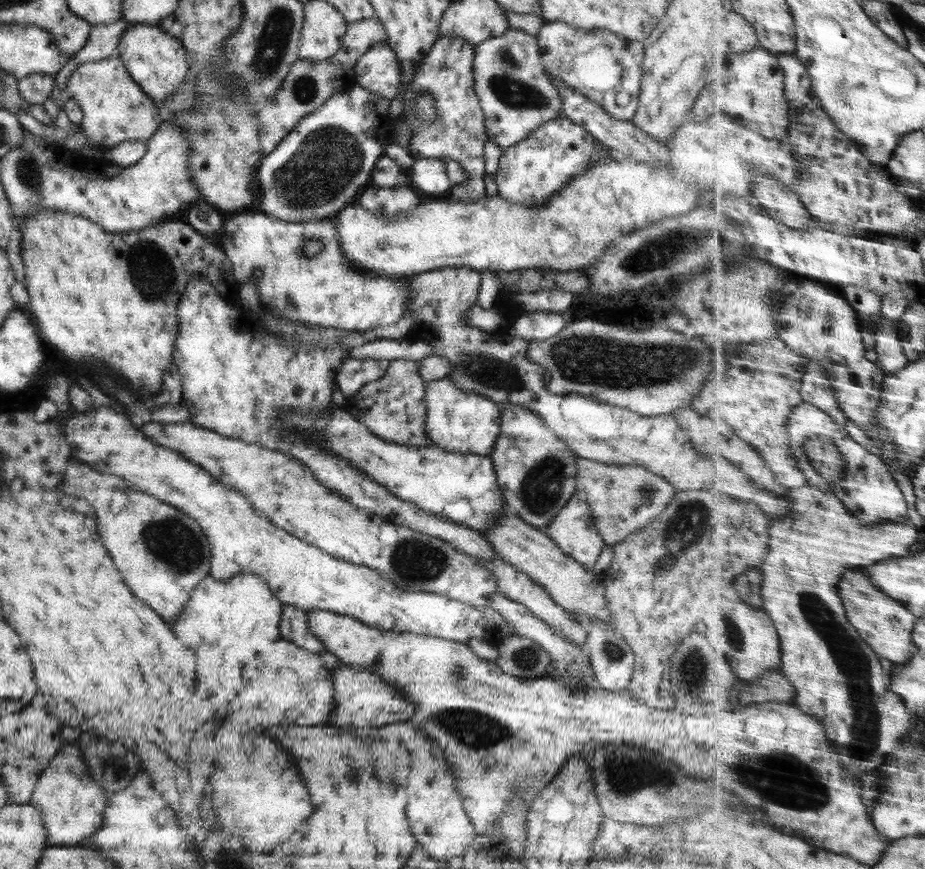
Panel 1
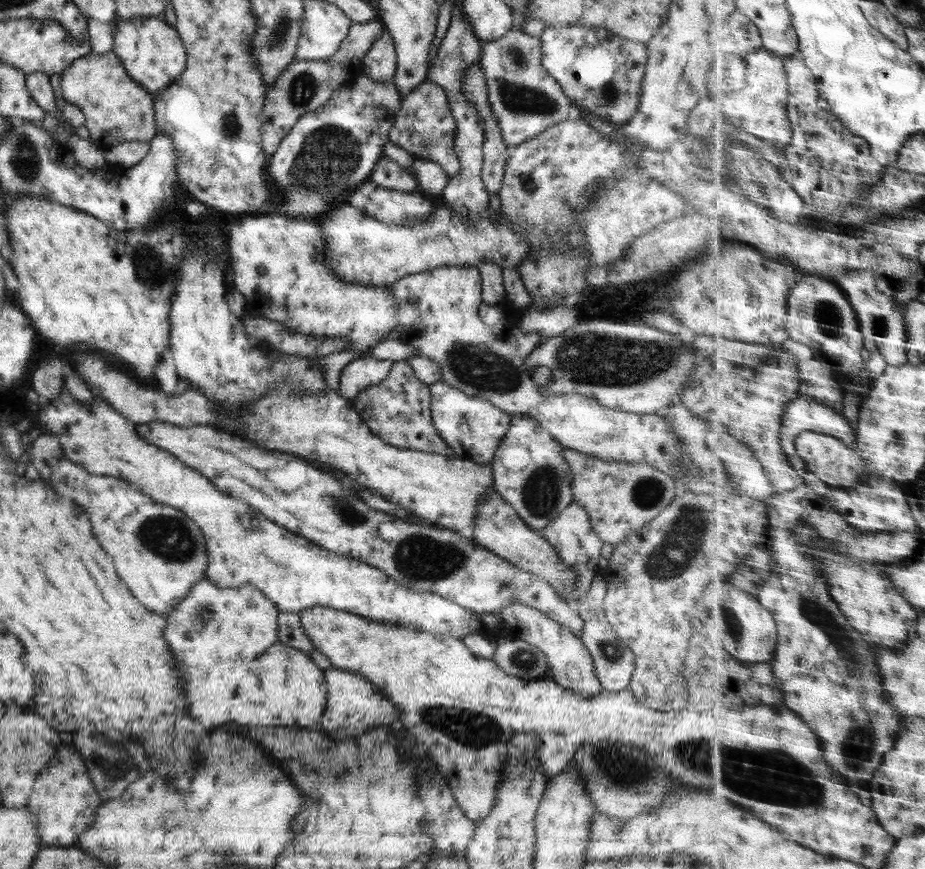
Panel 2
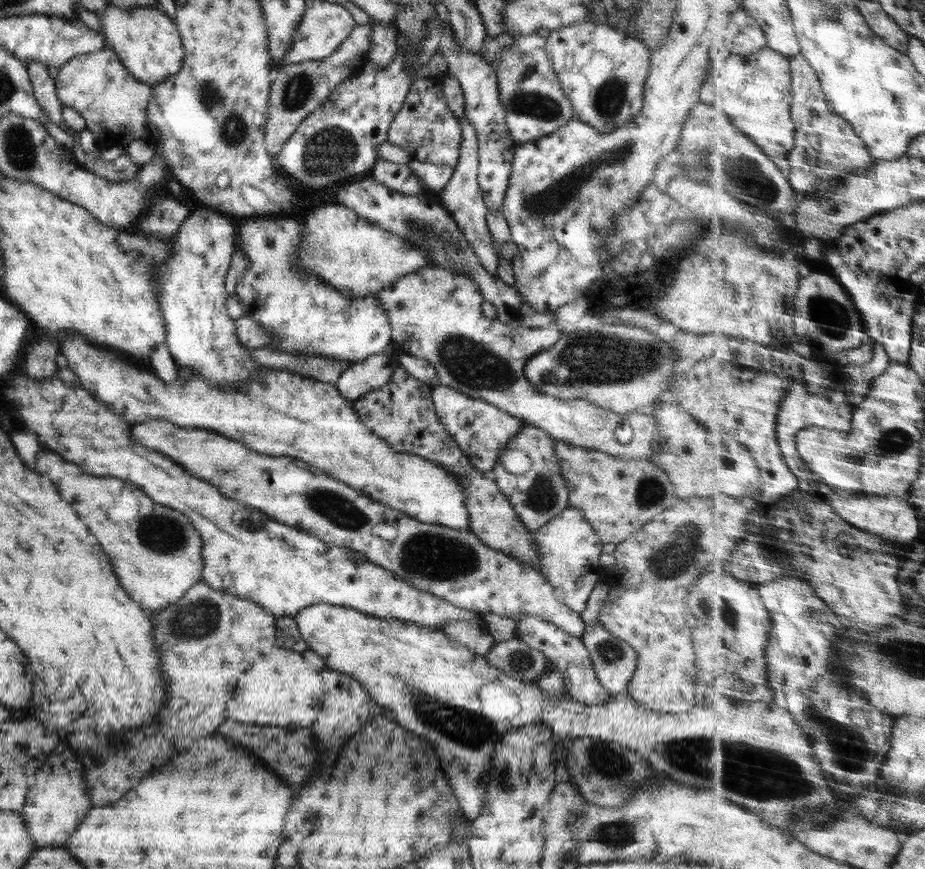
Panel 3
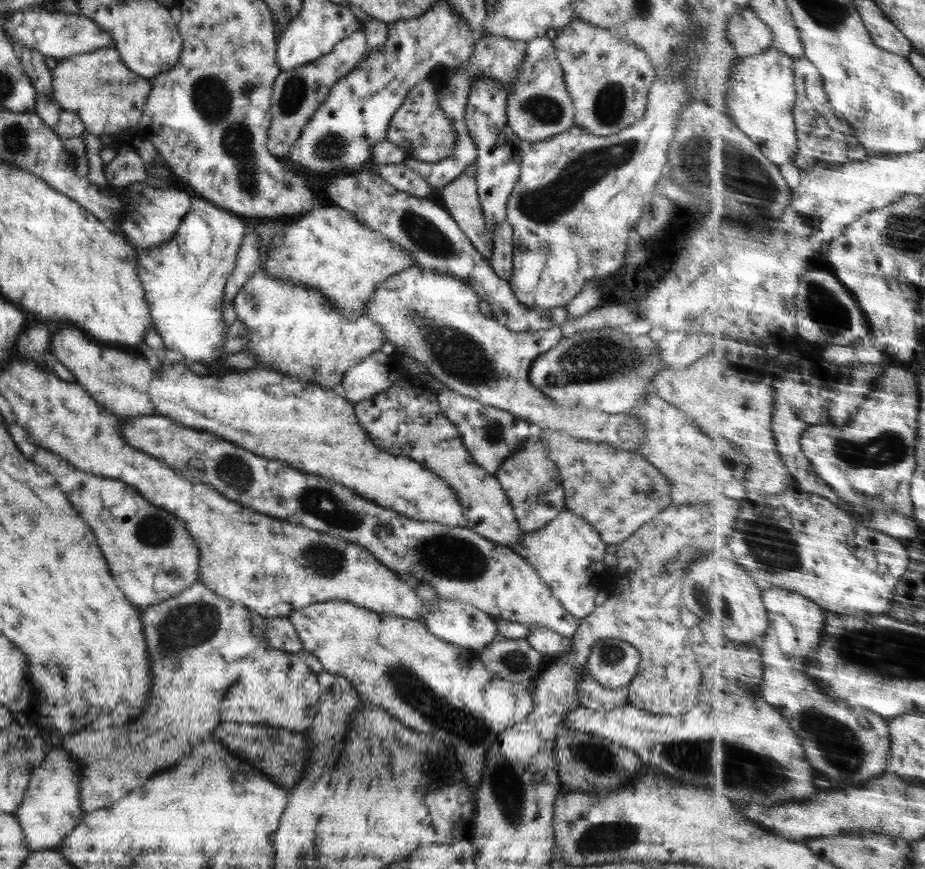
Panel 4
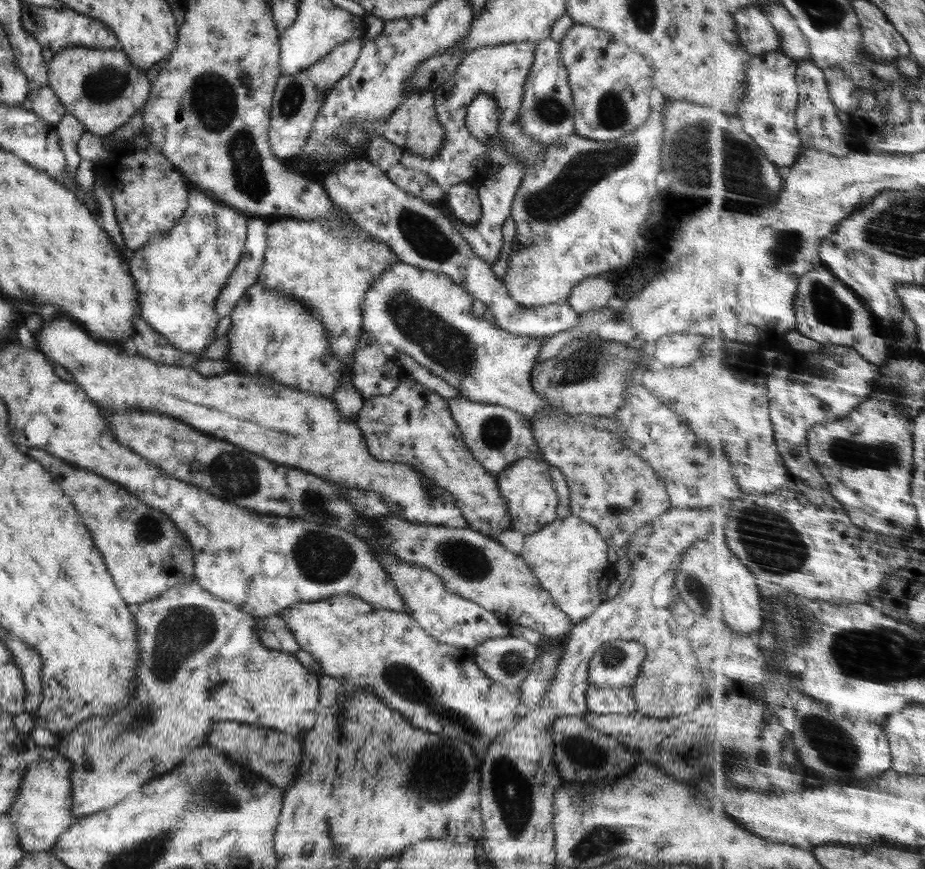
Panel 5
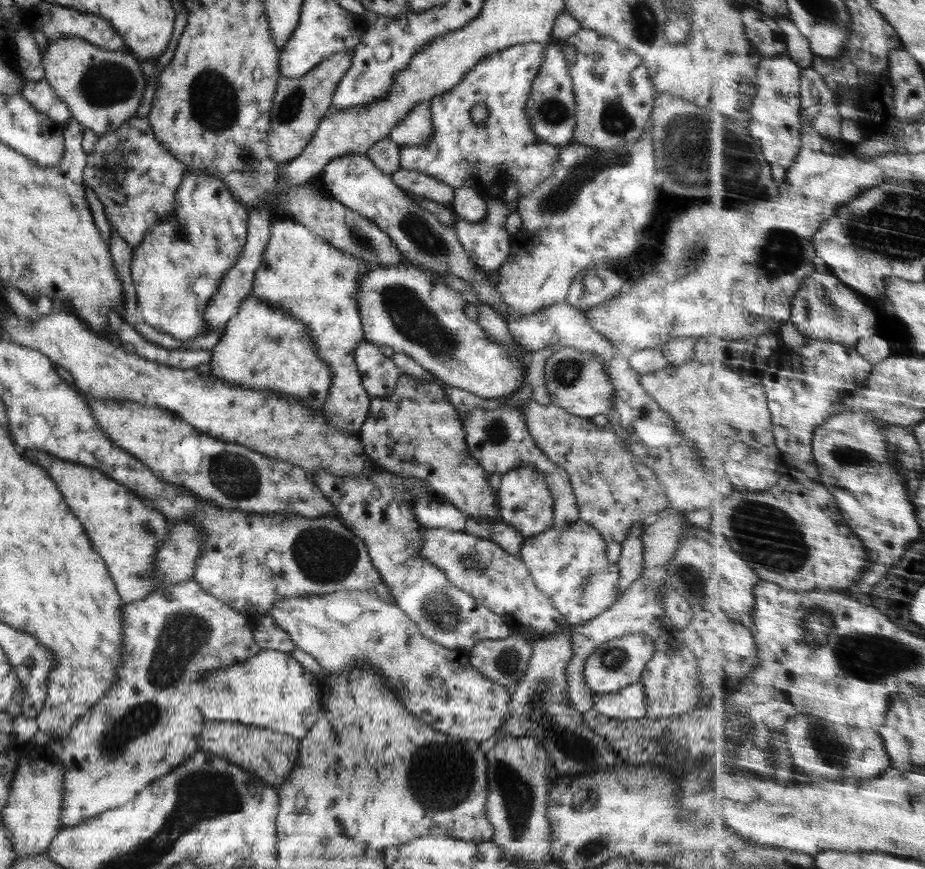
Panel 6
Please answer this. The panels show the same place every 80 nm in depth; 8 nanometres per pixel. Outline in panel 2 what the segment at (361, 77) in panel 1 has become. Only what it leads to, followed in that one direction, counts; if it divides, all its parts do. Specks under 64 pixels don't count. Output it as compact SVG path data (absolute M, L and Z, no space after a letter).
M383 27L382 33L373 41L361 60L362 72L373 81L385 81L394 76L395 64L395 48L388 30Z

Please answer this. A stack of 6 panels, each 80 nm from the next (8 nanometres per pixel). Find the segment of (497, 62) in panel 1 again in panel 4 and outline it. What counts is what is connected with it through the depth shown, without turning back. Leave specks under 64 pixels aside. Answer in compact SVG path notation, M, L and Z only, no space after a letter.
M547 36L532 38L525 43L525 58L513 80L505 111L507 127L523 144L548 139L574 125L574 111L565 89L563 72L555 61L552 40Z

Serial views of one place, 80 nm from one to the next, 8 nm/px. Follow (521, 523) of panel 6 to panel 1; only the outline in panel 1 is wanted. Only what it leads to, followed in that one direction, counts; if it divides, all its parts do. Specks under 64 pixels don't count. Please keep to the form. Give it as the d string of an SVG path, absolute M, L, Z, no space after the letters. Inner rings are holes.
M503 405L498 409L499 432L488 456L504 504L531 527L547 527L567 499L575 494L576 454L543 424L537 413L519 405ZM511 447L518 448L522 457L508 461L505 450Z

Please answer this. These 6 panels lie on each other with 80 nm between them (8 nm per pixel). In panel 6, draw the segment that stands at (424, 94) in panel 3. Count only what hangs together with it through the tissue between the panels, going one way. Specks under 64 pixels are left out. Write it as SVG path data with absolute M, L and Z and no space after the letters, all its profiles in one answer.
M419 101L405 114L405 118L390 130L389 138L401 148L423 146L432 135L429 101Z

